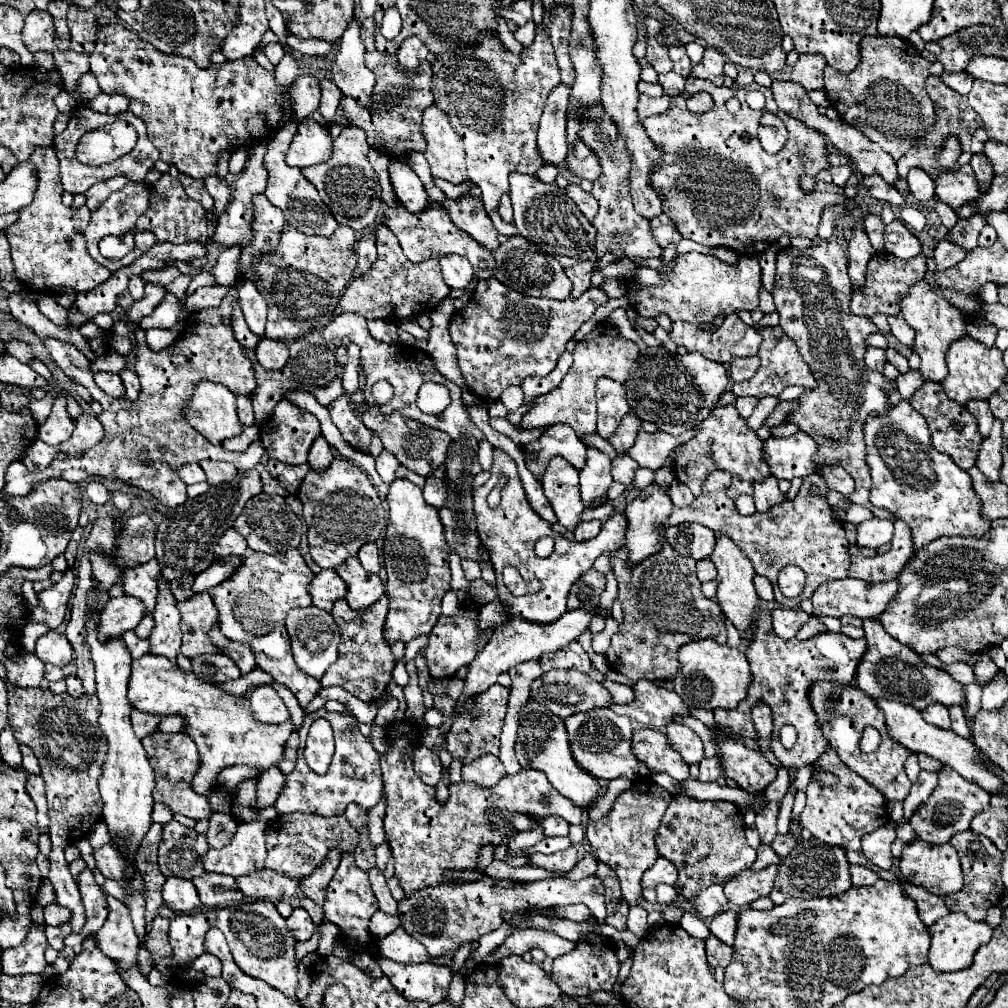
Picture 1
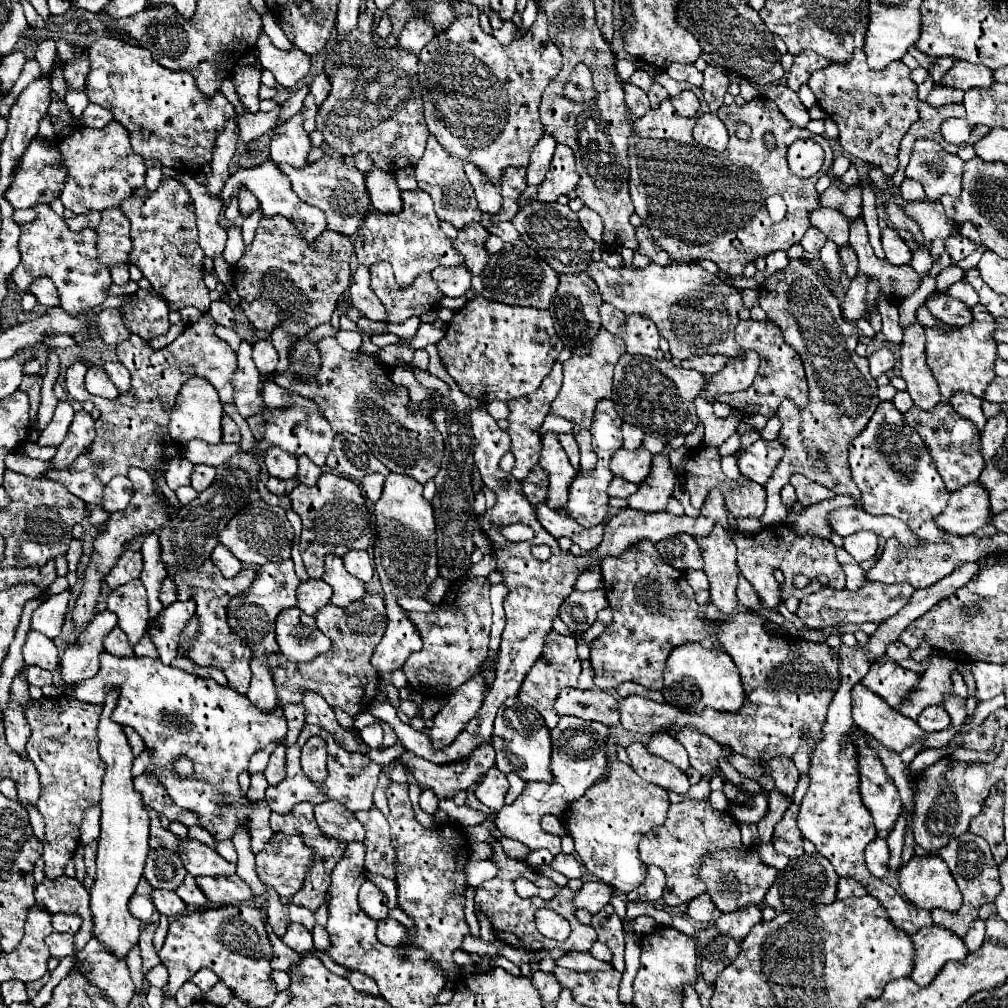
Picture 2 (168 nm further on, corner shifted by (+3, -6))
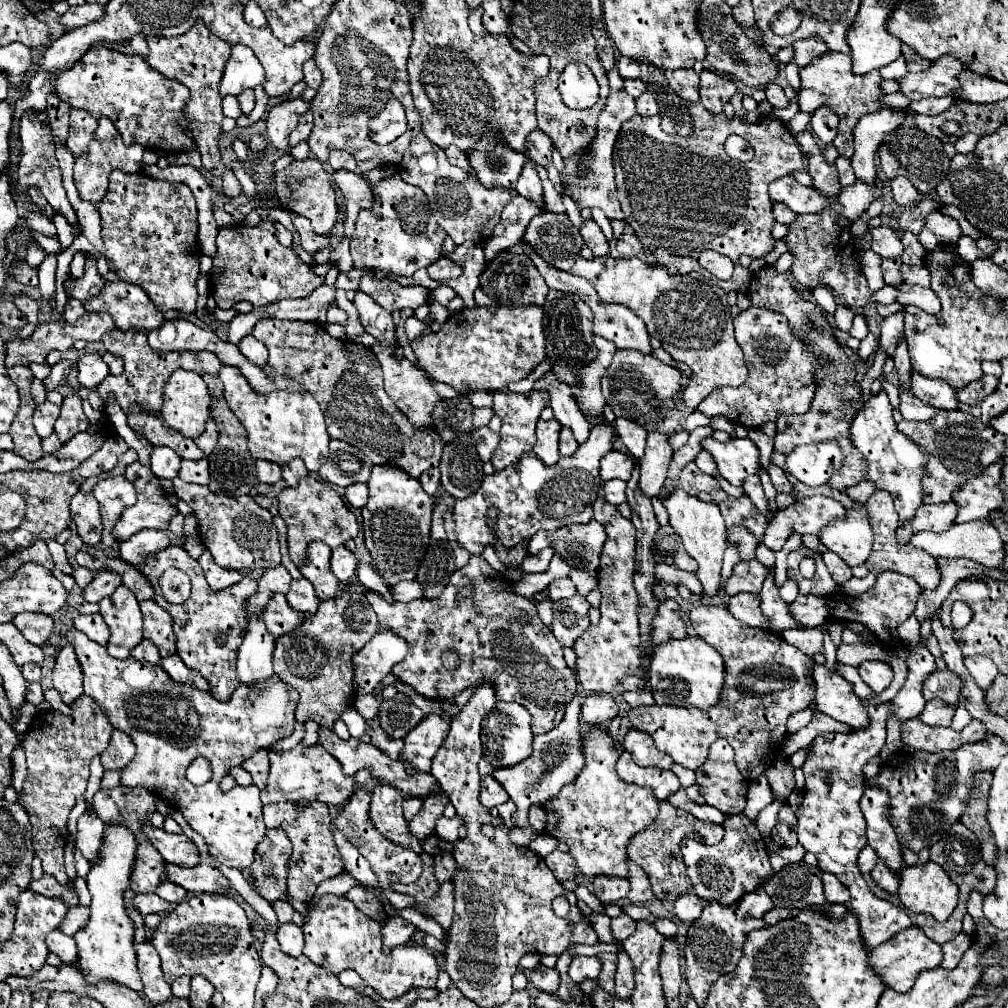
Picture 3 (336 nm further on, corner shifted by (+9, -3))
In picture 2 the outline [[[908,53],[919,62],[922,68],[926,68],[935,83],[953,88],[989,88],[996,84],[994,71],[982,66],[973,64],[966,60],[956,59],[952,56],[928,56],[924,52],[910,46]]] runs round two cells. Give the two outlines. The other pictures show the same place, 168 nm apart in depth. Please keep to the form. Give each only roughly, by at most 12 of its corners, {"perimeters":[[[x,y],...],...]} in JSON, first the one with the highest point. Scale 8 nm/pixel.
{"perimeters":[[[916,50],[908,53],[927,69],[937,84],[956,61],[952,56],[928,56]],[[956,59],[940,85],[989,88],[993,70]]]}

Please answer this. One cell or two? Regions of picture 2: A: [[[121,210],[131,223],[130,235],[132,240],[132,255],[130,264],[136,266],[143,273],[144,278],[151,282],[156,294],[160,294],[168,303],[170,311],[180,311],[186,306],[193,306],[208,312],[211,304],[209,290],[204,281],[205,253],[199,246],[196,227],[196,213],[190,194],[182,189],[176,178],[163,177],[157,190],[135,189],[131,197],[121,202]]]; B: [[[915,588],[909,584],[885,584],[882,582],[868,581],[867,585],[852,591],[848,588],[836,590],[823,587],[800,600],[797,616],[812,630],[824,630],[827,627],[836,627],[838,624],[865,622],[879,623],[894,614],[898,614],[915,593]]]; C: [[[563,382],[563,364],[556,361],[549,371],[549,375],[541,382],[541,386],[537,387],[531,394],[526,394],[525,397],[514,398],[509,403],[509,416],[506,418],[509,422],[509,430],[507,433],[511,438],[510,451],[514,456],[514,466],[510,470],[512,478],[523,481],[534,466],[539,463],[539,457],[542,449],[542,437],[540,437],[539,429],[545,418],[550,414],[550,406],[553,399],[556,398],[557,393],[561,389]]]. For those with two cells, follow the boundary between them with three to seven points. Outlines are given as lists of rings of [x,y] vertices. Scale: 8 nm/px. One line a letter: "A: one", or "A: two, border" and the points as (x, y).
A: one
B: one
C: one

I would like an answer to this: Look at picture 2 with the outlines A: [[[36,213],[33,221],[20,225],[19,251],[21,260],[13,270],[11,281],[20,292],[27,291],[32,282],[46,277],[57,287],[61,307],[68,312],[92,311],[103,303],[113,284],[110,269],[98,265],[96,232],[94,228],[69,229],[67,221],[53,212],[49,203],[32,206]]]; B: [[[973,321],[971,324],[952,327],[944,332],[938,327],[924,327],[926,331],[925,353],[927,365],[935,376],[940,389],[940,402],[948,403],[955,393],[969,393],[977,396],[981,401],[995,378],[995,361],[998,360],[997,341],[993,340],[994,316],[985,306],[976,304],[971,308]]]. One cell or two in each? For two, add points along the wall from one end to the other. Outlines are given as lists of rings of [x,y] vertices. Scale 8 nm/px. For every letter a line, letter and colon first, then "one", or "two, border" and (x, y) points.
A: one
B: one

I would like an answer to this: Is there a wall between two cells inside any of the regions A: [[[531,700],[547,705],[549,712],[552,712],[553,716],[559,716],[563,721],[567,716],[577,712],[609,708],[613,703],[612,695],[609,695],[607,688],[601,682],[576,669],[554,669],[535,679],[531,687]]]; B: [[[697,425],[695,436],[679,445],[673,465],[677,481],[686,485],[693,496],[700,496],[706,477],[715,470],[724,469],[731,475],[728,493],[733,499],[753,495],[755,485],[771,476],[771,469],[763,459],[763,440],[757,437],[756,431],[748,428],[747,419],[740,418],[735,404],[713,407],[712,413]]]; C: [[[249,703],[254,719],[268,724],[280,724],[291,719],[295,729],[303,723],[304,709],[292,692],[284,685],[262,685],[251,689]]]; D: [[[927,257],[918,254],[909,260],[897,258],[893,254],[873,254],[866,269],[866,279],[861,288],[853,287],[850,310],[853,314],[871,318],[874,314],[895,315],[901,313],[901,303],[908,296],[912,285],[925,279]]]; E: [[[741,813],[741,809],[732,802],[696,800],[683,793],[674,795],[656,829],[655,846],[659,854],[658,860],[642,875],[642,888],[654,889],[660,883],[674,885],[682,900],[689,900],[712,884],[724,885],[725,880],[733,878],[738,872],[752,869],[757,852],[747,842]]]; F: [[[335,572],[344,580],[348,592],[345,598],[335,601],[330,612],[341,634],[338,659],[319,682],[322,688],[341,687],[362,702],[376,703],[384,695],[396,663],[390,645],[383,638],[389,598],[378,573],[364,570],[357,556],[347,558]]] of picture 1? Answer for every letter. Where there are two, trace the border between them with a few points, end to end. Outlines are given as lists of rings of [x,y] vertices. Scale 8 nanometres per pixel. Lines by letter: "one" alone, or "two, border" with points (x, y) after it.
A: one
B: one
C: two, border (273, 685), (273, 689), (283, 701), (290, 718)
D: one
E: two, border (659, 857), (665, 857), (677, 871), (674, 885)
F: two, border (384, 595), (361, 609), (353, 608), (345, 598)

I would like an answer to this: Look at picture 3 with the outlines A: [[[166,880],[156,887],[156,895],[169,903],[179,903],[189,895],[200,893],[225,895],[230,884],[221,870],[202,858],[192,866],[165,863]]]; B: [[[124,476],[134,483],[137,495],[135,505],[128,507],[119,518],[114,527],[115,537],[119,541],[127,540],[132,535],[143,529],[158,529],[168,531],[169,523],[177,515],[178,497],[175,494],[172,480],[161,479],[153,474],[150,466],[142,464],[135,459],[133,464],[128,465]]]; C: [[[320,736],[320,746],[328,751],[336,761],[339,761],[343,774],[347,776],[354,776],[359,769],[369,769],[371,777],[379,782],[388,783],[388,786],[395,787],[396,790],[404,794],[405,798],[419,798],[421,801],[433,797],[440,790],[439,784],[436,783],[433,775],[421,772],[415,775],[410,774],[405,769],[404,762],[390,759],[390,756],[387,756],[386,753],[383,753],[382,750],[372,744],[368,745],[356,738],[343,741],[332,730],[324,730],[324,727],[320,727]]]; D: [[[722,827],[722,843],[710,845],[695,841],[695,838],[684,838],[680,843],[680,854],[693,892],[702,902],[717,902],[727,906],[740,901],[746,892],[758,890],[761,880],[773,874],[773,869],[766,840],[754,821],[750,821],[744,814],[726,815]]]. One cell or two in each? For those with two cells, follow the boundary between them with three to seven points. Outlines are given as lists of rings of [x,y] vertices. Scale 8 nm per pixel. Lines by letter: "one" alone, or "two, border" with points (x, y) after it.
A: two, border (165, 880), (170, 880), (176, 885), (180, 885), (189, 894)
B: one
C: one
D: one

